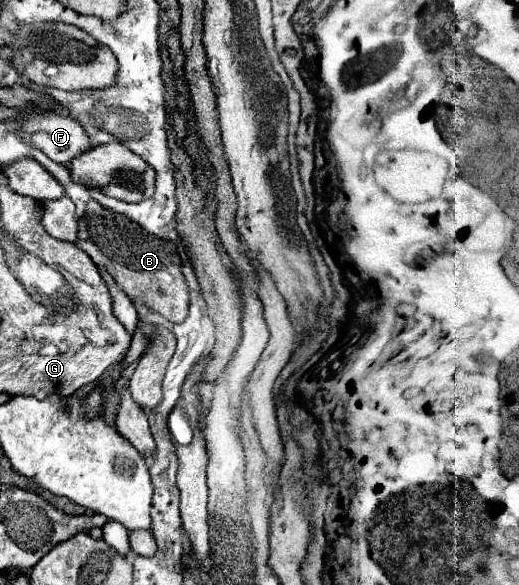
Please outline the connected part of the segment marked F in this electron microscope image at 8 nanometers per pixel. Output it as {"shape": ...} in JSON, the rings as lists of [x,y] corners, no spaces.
{"shape":[[[46,111],[26,115],[24,121],[18,121],[18,127],[28,143],[40,147],[50,159],[64,165],[92,149],[92,141],[84,127],[60,113]]]}

